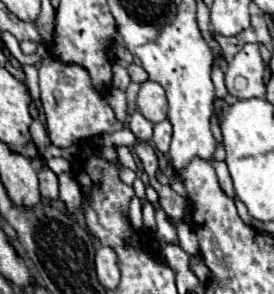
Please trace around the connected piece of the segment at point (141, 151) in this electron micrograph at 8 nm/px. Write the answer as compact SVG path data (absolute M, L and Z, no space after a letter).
M139 142L133 150L133 154L139 158L143 170L149 174L149 178L155 176L157 172L157 156L155 156L155 150L147 144L147 142Z

